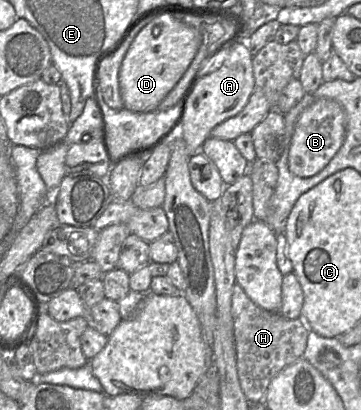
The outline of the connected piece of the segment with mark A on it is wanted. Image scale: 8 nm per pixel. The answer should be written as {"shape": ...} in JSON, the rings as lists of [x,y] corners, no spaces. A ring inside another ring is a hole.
{"shape":[[[247,42],[237,43],[222,59],[218,68],[202,78],[188,97],[181,121],[175,127],[173,135],[177,133],[184,139],[190,156],[200,151],[214,127],[237,115],[248,103],[255,90],[252,60]]]}

